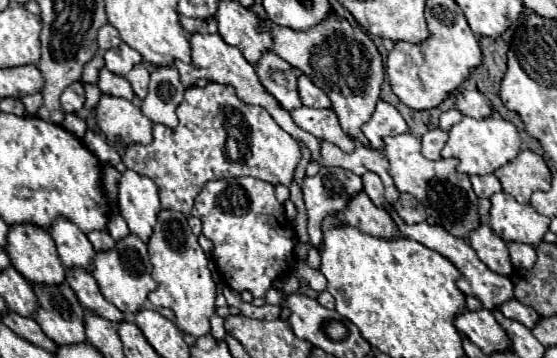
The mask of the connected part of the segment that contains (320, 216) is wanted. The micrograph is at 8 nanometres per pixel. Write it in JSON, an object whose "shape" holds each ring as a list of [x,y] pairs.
{"shape":[[[321,168],[319,174],[307,176],[303,186],[305,208],[309,216],[311,246],[321,244],[321,222],[327,214],[337,214],[347,208],[349,200],[363,190],[361,178],[345,168]]]}

